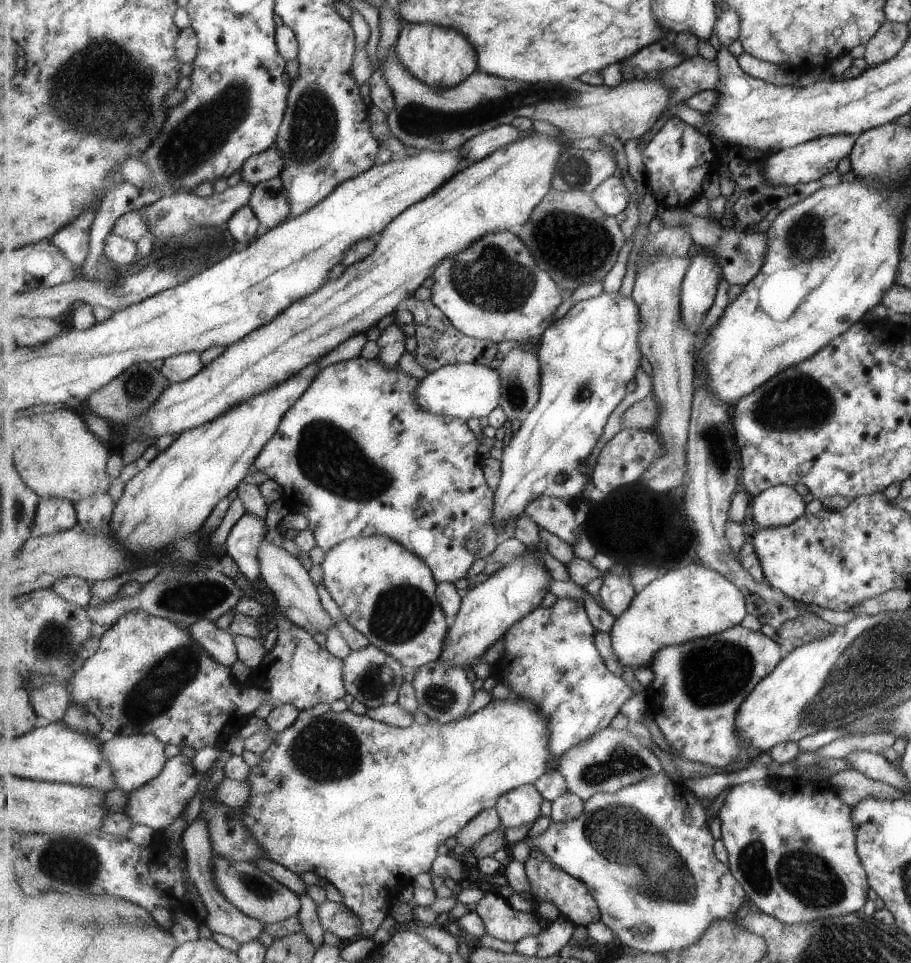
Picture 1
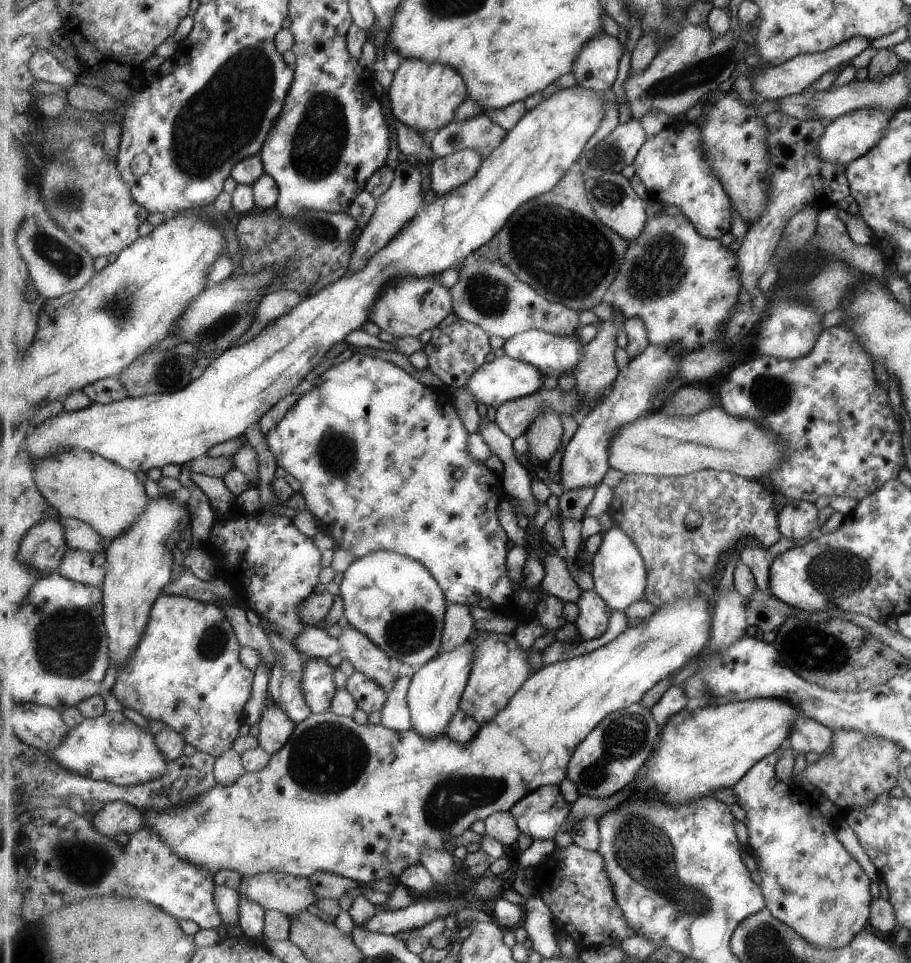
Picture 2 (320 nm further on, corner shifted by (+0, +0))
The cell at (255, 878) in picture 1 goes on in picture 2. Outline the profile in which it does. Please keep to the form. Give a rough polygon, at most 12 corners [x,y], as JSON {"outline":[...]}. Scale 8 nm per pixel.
{"outline":[[244,875],[238,890],[266,911],[301,914],[319,901],[309,877]]}

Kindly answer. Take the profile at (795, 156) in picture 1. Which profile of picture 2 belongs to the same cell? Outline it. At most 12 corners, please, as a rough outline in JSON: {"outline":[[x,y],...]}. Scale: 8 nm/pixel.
{"outline":[[845,112],[825,126],[815,154],[846,166],[886,132],[891,112]]}

